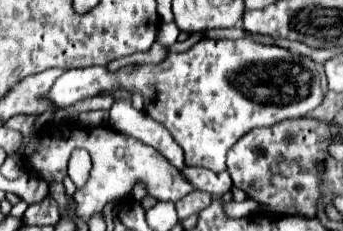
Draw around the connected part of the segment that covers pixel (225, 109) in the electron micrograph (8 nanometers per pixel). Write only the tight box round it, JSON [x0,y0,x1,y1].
[49,38,323,172]

